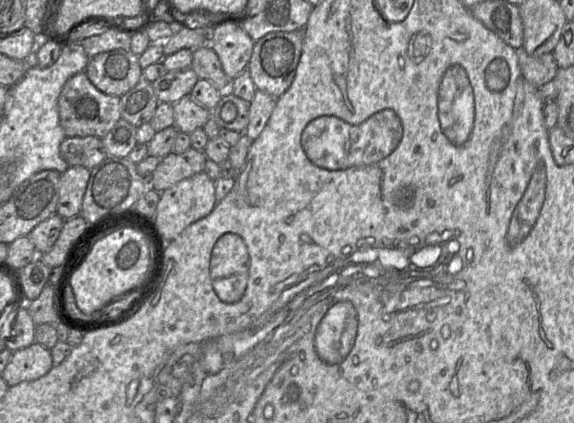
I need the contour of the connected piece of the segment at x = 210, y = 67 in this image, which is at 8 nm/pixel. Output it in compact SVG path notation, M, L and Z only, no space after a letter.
M203 46L193 50L191 68L199 79L210 81L221 91L228 90L233 80L225 74L217 53L210 47Z

